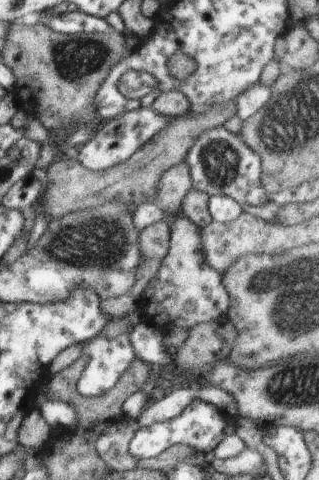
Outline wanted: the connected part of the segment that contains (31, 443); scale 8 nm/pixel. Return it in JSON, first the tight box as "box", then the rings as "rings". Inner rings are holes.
{"box":[18,409,52,451],"rings":[[[30,409],[18,431],[19,445],[29,450],[39,451],[51,439],[51,436],[52,428],[45,422],[40,411]]]}

